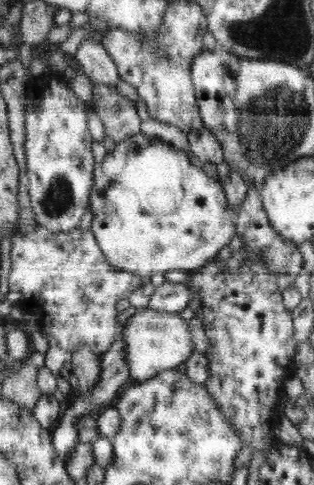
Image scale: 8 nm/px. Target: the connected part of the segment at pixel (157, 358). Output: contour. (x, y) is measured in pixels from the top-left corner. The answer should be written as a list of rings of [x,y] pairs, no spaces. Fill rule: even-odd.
[[[148,306],[138,309],[123,326],[120,326],[119,331],[123,333],[124,352],[130,377],[141,382],[163,371],[177,370],[180,364],[186,364],[187,359],[191,359],[193,355],[194,344],[188,323],[179,315],[172,315],[167,311],[154,311]]]

